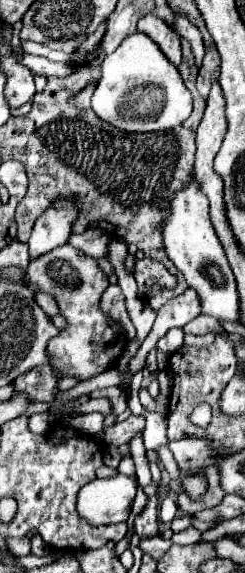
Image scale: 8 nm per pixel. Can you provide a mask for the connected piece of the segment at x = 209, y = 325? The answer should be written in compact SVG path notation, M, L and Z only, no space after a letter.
M199 315L197 319L193 319L191 323L187 323L185 327L185 333L193 333L193 335L203 335L203 333L207 333L207 331L221 331L221 333L225 333L223 331L223 327L219 325L219 321L217 319L213 319L213 317L209 317L209 315Z

